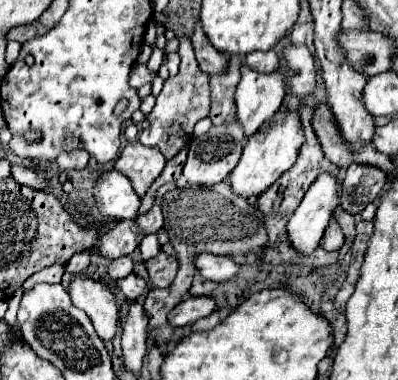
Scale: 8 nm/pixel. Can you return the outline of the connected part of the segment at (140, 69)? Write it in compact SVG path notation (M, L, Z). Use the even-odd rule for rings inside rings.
M135 64L133 70L131 70L131 78L129 78L129 84L133 88L141 88L143 84L151 84L155 78L159 76L159 72L153 72L147 68L147 64Z

